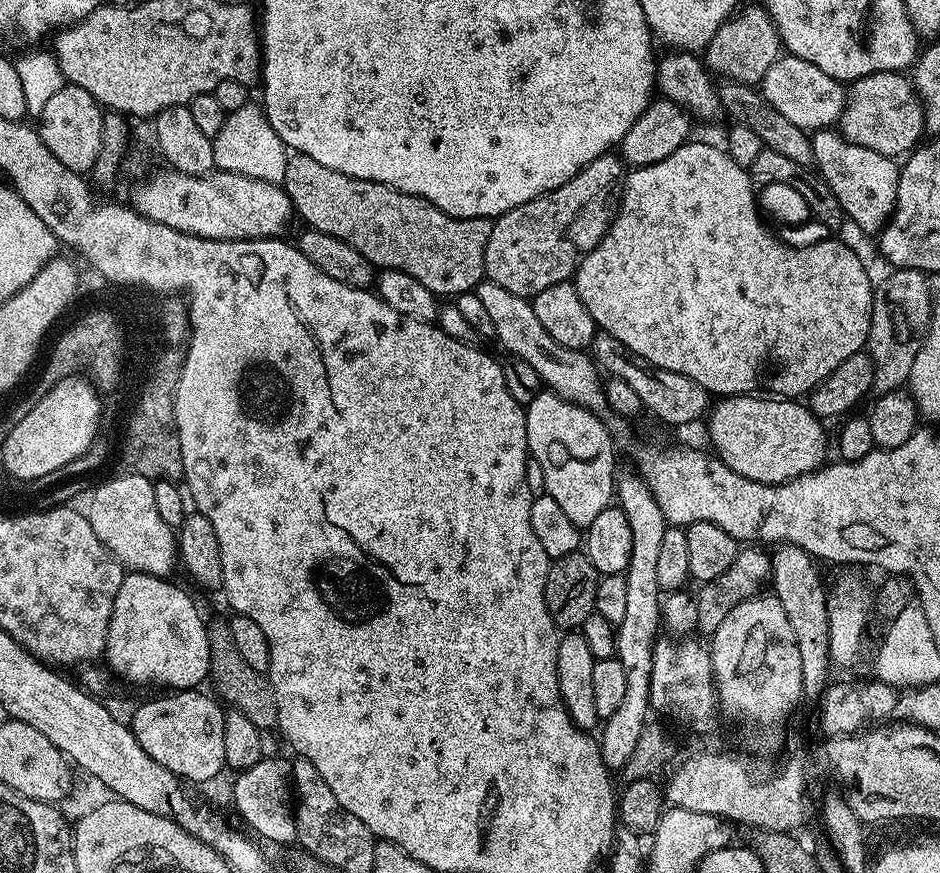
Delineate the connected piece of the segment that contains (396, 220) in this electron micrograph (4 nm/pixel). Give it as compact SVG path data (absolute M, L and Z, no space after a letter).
M301 152L289 155L282 187L309 229L349 243L377 269L418 278L438 298L473 291L485 279L484 250L492 229L489 217L463 220L447 216L422 198L330 170Z

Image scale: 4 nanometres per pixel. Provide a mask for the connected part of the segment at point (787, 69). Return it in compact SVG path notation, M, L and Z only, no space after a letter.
M782 54L767 68L758 90L762 92L763 103L769 104L776 113L805 130L820 130L833 125L843 111L843 87L813 63L791 54Z

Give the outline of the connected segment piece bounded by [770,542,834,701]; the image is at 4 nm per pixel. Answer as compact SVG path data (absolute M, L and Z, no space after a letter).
M781 543L775 553L771 553L772 574L771 591L782 602L786 618L790 621L790 630L794 630L794 642L798 642L798 658L802 658L803 699L819 701L829 687L828 667L833 667L831 654L830 625L827 622L827 602L825 589L820 586L816 574L817 563L796 544Z

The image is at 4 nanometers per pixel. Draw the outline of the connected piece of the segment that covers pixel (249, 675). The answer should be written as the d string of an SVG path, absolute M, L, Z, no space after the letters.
M209 619L206 629L208 631L208 676L210 684L212 680L213 686L216 687L215 695L229 709L246 714L246 718L250 718L250 722L254 722L256 728L275 729L276 703L272 698L272 689L267 679L261 673L250 670L250 666L246 666L246 661L242 659L242 654L238 654L238 646L234 646L234 638L228 629L228 620Z

